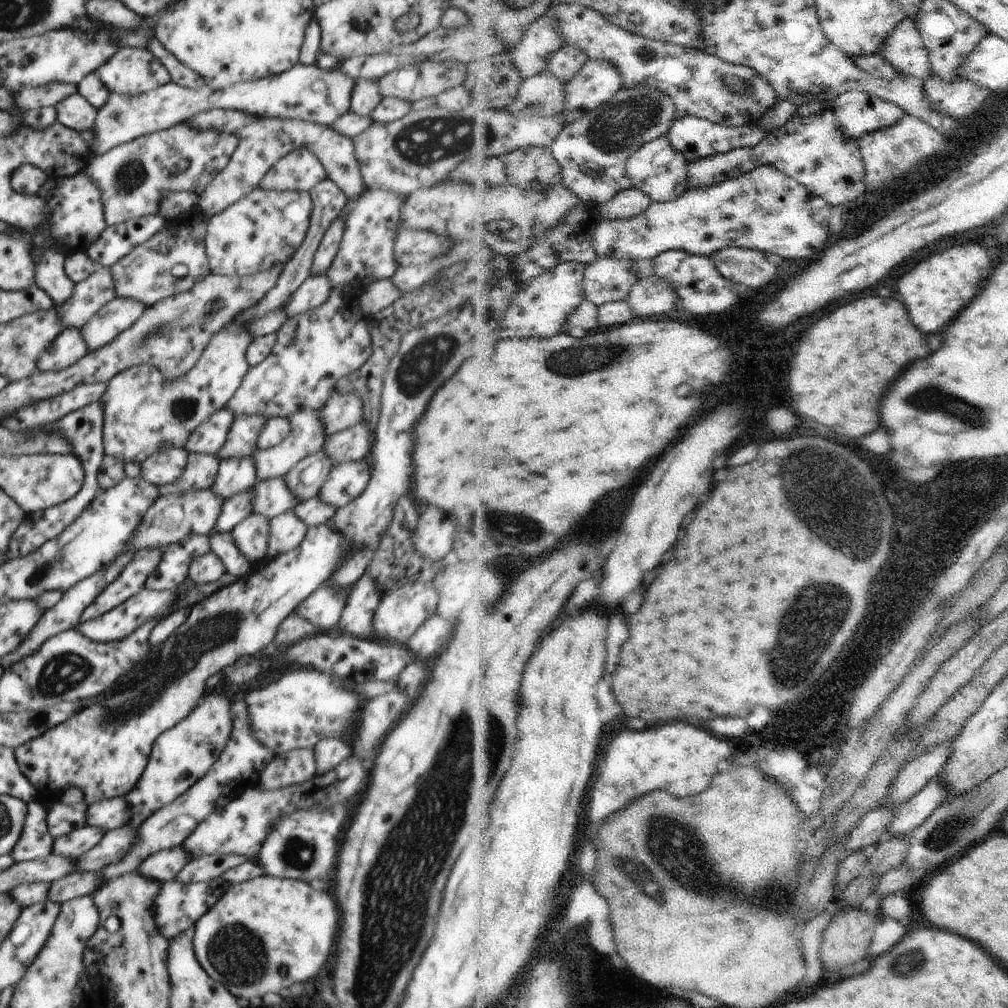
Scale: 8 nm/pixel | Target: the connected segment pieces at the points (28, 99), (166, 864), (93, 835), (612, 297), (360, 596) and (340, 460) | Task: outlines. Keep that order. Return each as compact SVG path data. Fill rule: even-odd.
M52 82L38 87L21 87L14 92L14 104L22 112L44 107L55 107L64 98L77 93L77 85L72 83Z
M180 847L156 852L154 856L146 858L135 871L162 886L174 880L178 876L178 872L190 861L190 856L186 856L186 854L187 852Z
M83 825L82 828L74 829L66 836L55 838L52 844L52 854L64 856L64 858L78 858L92 850L105 835L100 828Z
M598 257L586 271L586 298L599 307L626 301L633 292L634 284L641 279L634 270L634 261Z
M364 573L352 585L346 606L336 628L355 637L374 637L374 612L380 604L381 595L376 580Z
M360 421L348 430L327 436L321 449L332 460L332 466L338 466L338 464L358 462L358 460L364 459L370 446L372 446L372 442L368 438L368 424Z

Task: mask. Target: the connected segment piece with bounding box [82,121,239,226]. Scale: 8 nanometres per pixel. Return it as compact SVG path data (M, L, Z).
M187 121L173 127L139 136L101 155L93 155L83 174L102 190L106 224L156 215L164 192L188 191L201 195L214 177L228 164L238 146L236 134L190 128Z

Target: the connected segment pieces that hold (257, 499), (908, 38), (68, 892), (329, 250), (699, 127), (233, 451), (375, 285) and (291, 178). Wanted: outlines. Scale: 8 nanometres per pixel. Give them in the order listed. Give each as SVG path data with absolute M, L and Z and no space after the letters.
M283 478L276 480L261 480L255 483L252 496L252 515L272 517L292 511L300 502Z
M908 17L896 28L896 32L886 40L880 56L884 56L899 73L928 79L930 60L928 48L924 44L915 19Z
M95 872L70 873L51 883L48 900L64 904L81 896L92 895L104 880L102 874Z
M336 217L330 228L326 231L326 234L322 237L316 252L314 252L314 260L312 260L312 266L310 266L310 276L316 276L316 274L324 274L338 252L340 242L342 242L342 236L344 236L345 220Z
M689 116L682 120L676 120L669 134L670 140L673 141L674 148L678 148L684 156L687 156L690 163L696 160L704 160L704 158L712 158L720 154L728 154L734 150L755 147L768 136L766 128L752 126L745 127L729 127L722 126L722 124L714 124L710 120L703 118L696 118L696 116Z
M235 416L224 446L218 450L219 461L252 456L258 449L258 434L267 423L266 416Z
M391 279L375 280L365 288L357 305L364 312L364 316L375 319L400 296L402 296L400 290L394 286Z
M290 152L274 164L262 178L260 189L271 191L310 191L326 176L322 163L312 152Z

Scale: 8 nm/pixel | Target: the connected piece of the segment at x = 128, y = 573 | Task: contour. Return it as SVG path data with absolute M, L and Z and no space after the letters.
M146 548L138 552L134 560L120 572L118 578L111 582L103 591L96 596L94 602L82 612L80 621L86 622L106 614L110 609L126 602L131 596L136 596L145 587L145 582L152 572L158 568L162 560L161 548Z

